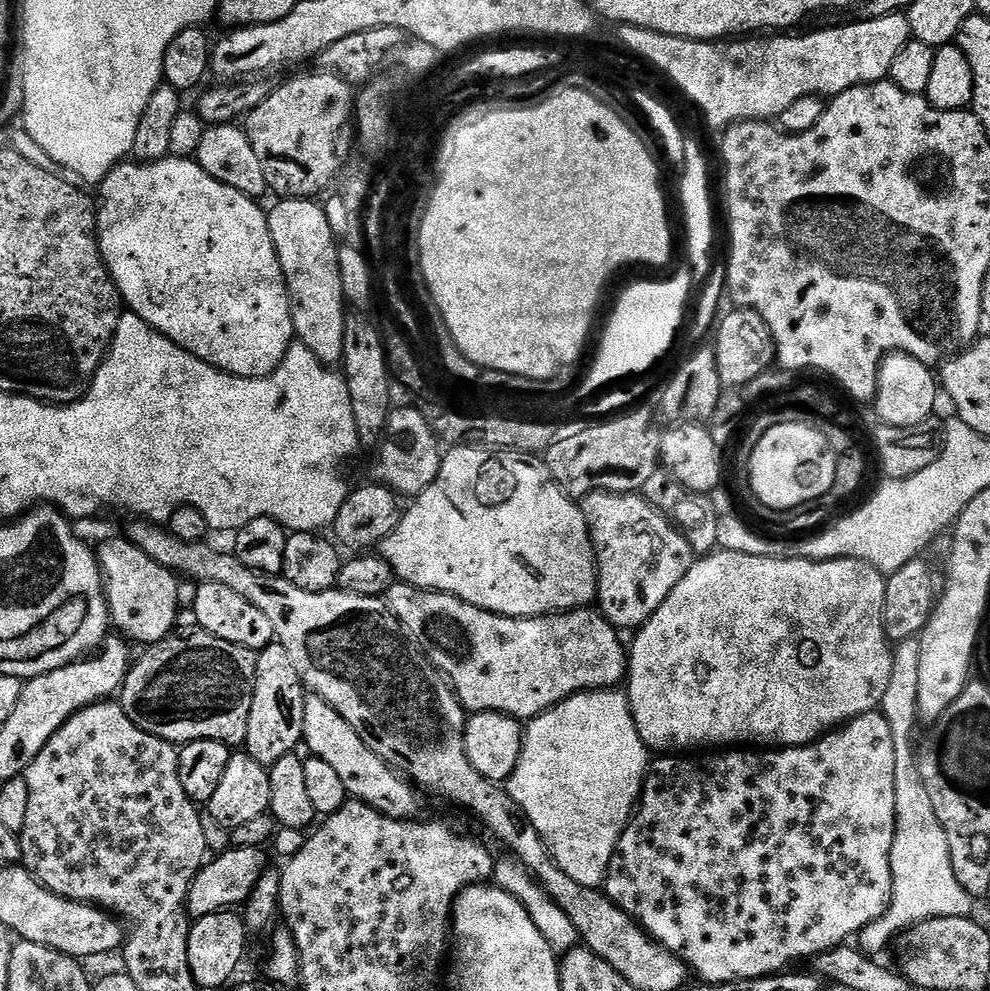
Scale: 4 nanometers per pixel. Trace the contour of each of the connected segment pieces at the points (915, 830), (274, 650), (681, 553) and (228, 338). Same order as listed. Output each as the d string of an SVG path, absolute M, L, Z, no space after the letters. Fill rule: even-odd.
M919 639L901 640L892 654L890 682L882 698L879 711L890 722L890 732L894 734L894 806L896 807L896 833L890 854L892 863L892 905L888 913L878 918L859 933L858 947L865 954L877 954L887 946L888 940L905 930L934 918L962 918L972 916L974 898L954 878L954 866L950 862L950 846L944 827L934 814L934 802L926 794L926 786L920 777L917 749L912 749L912 735L918 725L918 654Z
M279 642L267 644L256 657L256 685L254 698L250 702L250 722L246 726L243 747L249 756L262 765L270 766L278 758L296 752L304 739L302 714L306 714L304 679L294 670L286 646ZM299 746L299 747L298 747Z
M593 490L583 497L582 507L588 533L596 547L596 604L600 615L606 617L617 630L632 628L639 630L670 598L670 590L682 582L682 578L692 569L694 553L690 542L681 534L663 511L655 508L643 495L634 492L609 492Z
M121 162L106 176L99 189L98 211L96 214L96 228L100 251L104 254L104 263L112 281L120 292L121 301L126 305L127 311L133 312L142 318L154 330L161 332L170 342L179 348L184 348L194 354L199 360L229 372L231 376L242 378L262 378L274 370L278 370L280 361L288 353L289 343L296 340L296 331L290 323L290 301L288 288L282 282L282 273L278 254L272 247L272 235L266 226L266 216L262 211L256 212L255 203L249 197L242 196L238 190L226 188L222 182L209 180L205 172L200 171L199 164L195 162Z

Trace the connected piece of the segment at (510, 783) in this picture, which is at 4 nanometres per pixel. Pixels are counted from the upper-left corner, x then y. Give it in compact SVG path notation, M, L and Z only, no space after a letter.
M598 688L595 692L577 692L561 704L555 704L549 712L527 721L520 756L512 777L506 781L506 791L522 806L526 818L534 822L558 867L574 878L574 882L599 889L624 827L636 811L649 767L650 749L638 734L627 691Z

